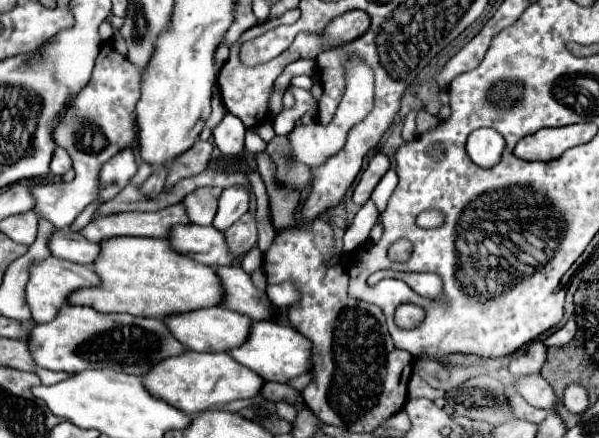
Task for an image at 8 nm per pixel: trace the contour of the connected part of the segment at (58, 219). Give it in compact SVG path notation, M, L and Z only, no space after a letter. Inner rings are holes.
M104 43L100 57L96 59L96 67L90 79L90 85L80 91L80 97L68 107L68 113L60 119L56 127L56 143L68 149L76 177L68 184L63 182L48 183L32 187L32 195L36 197L36 213L56 225L56 229L68 227L90 203L98 199L100 181L98 173L102 165L114 157L120 149L128 147L136 139L136 123L134 123L134 107L140 99L140 71L134 65L128 65L126 57L120 57L114 51L112 43Z

